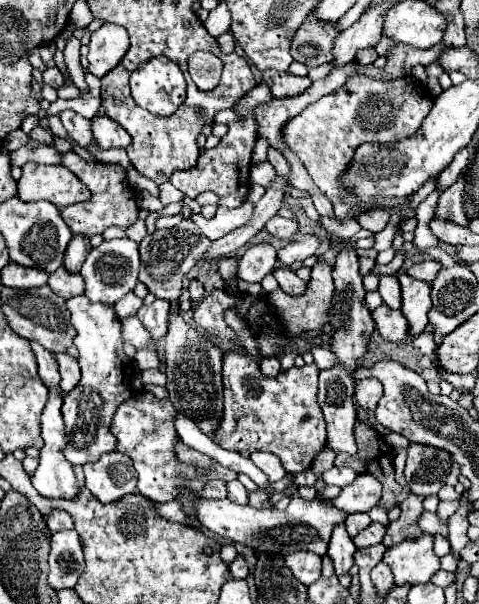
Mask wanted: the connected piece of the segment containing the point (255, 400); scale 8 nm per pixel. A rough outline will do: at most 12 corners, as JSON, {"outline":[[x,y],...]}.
{"outline":[[223,359],[215,443],[295,475],[325,447],[317,365]]}

